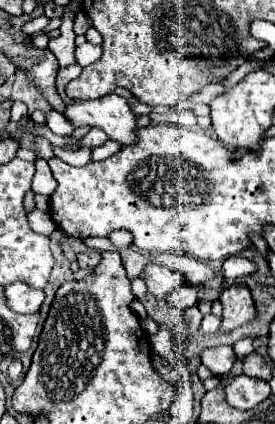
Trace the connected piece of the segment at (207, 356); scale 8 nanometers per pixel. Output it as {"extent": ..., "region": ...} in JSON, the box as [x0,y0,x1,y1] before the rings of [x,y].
{"extent":[201,346,235,376],"region":[[[215,346],[215,348],[207,348],[201,354],[201,362],[203,366],[207,366],[215,376],[227,374],[231,370],[231,366],[235,364],[235,352],[231,346]]]}

